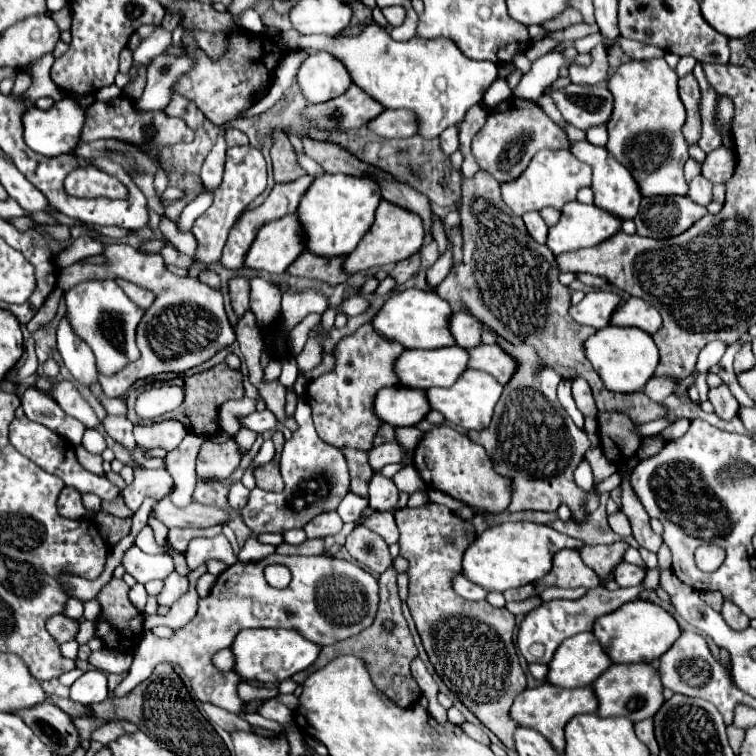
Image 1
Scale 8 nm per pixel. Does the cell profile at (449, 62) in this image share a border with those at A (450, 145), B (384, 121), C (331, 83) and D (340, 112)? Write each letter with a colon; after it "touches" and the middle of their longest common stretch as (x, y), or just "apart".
A: touches (446, 128)
B: touches (410, 110)
C: touches (340, 60)
D: touches (370, 95)

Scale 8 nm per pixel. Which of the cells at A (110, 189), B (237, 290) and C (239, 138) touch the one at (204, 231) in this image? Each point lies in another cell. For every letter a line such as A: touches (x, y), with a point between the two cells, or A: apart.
A: apart
B: apart
C: touches (238, 145)

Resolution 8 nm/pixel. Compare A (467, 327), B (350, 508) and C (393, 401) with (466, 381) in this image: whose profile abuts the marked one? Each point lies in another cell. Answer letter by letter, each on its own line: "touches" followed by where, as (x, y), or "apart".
A: apart
B: apart
C: touches (428, 400)

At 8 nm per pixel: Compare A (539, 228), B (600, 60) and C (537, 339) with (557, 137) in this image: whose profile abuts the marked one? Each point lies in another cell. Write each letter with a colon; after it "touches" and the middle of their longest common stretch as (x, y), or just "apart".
A: apart
B: apart
C: touches (491, 175)

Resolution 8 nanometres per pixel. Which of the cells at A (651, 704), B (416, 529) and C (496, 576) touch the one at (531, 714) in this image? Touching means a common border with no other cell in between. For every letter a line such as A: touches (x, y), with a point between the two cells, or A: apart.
A: touches (596, 697)
B: touches (512, 705)
C: apart

